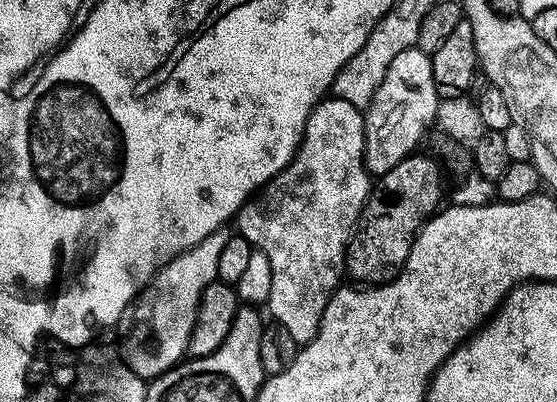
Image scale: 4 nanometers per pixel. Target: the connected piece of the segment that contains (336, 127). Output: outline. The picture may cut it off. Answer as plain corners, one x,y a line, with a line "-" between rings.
326,97
307,117
305,136
293,154
293,162
288,163
236,213
236,230
256,250
267,253
267,261
271,261
271,297
267,310
273,314
272,322
283,325
299,345
309,343
319,333
323,309
327,309
327,301
342,282
349,237
369,200
370,190
371,172
365,167
365,117
362,108
351,105
351,101

